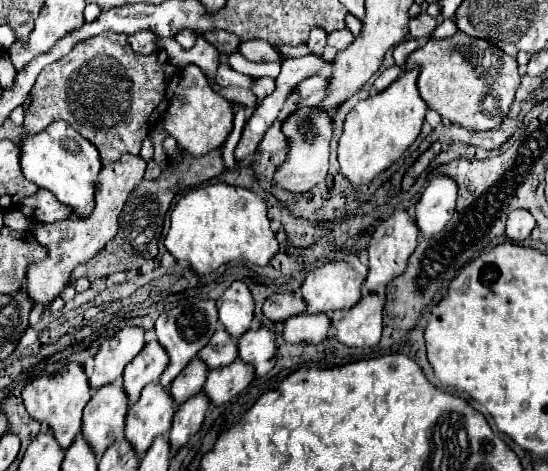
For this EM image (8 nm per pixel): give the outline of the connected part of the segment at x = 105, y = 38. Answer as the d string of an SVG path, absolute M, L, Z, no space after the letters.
M111 32L97 34L93 38L75 44L69 54L45 66L29 92L29 104L23 102L25 108L23 126L27 134L35 136L53 122L65 120L71 128L75 128L81 136L85 136L95 144L95 148L103 156L103 164L111 164L113 160L119 160L119 156L127 152L139 154L141 142L155 128L157 120L165 114L167 106L170 105L181 75L177 68L159 68L156 54L139 56L131 52L131 48L127 48L125 38L127 38L125 34L111 34Z

